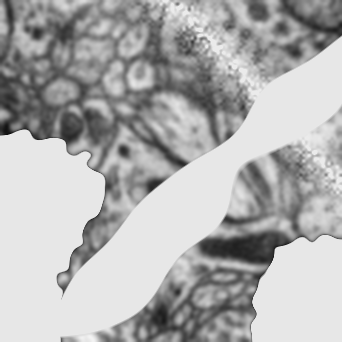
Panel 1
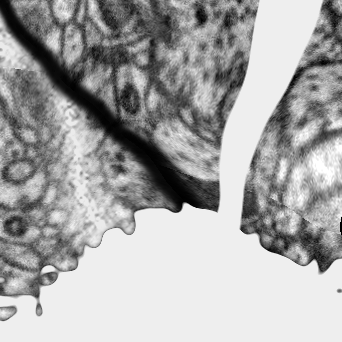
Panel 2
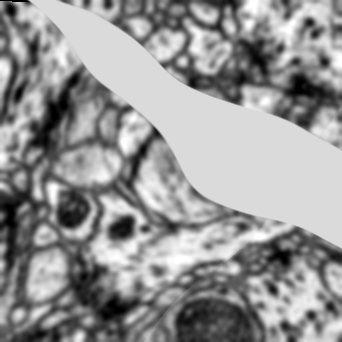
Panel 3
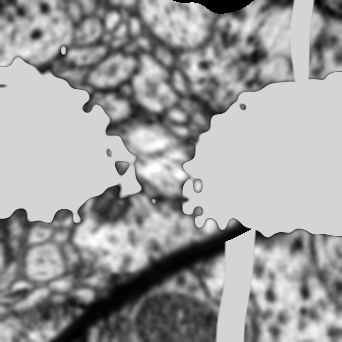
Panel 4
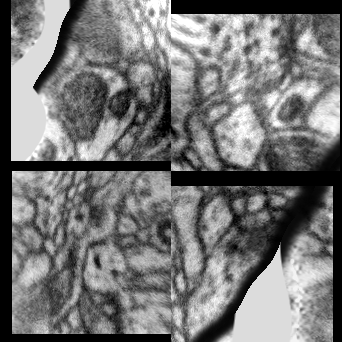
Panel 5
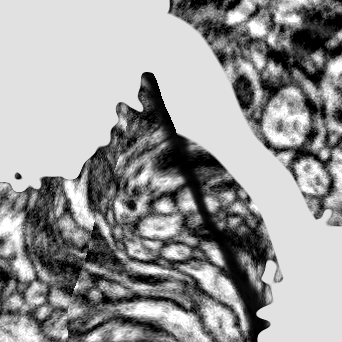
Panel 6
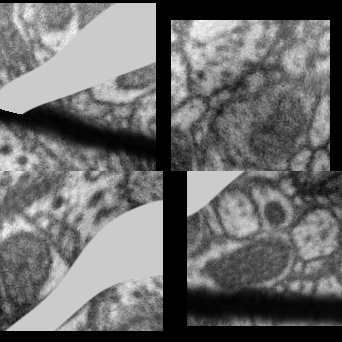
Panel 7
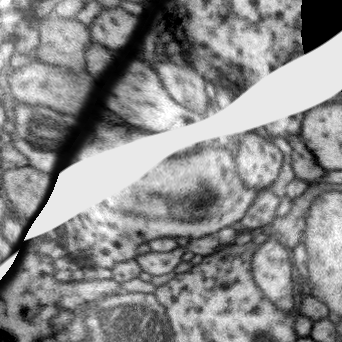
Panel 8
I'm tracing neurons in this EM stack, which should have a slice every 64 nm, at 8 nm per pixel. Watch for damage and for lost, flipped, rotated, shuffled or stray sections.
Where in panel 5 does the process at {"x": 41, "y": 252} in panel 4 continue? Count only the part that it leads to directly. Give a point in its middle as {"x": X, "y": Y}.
{"x": 97, "y": 177}

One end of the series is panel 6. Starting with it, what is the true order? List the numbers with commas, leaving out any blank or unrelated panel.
6, 7, 5, 2, 1, 8, 3, 4

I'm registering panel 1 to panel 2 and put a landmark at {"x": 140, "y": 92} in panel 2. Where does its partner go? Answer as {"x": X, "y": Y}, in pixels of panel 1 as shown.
{"x": 270, "y": 177}

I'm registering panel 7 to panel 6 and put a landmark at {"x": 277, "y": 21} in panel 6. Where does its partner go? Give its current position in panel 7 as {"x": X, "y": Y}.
{"x": 109, "y": 302}

